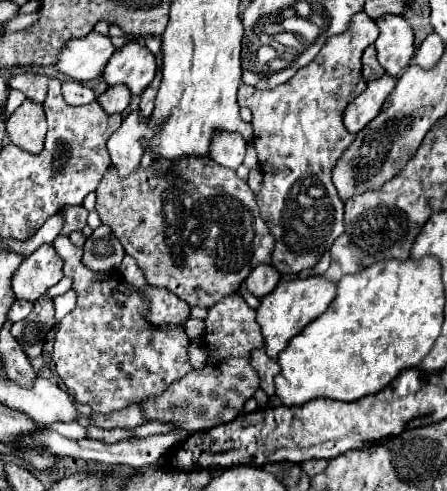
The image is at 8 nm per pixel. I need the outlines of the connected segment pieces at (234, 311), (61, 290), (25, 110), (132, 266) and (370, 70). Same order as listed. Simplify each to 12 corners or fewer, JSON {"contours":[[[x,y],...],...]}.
{"contours":[[[209,309],[207,361],[139,403],[147,421],[205,431],[259,389],[255,311]],[[64,276],[46,293],[52,298],[72,288],[72,279]],[[29,99],[7,119],[7,137],[23,151],[43,149],[43,105]],[[123,259],[119,271],[127,283],[143,289],[147,285],[135,259]],[[373,45],[363,53],[363,75],[367,81],[385,75]]]}

